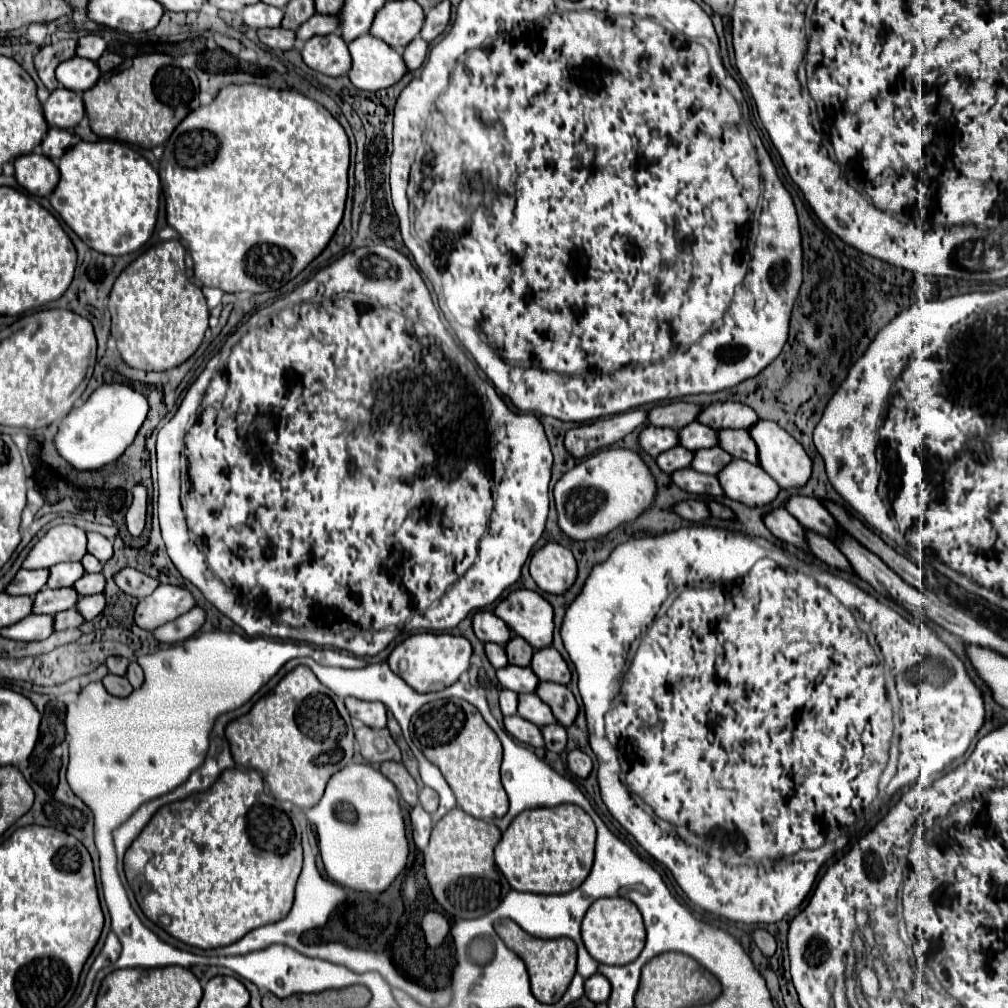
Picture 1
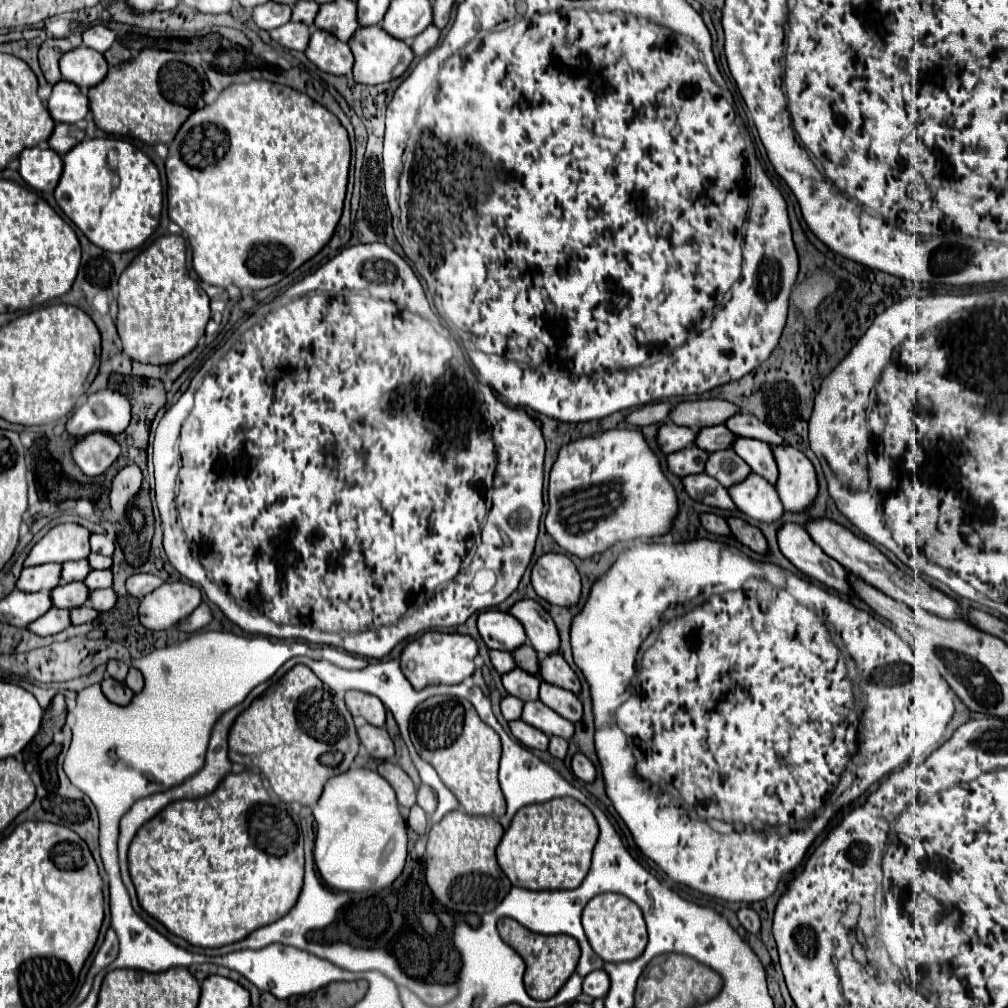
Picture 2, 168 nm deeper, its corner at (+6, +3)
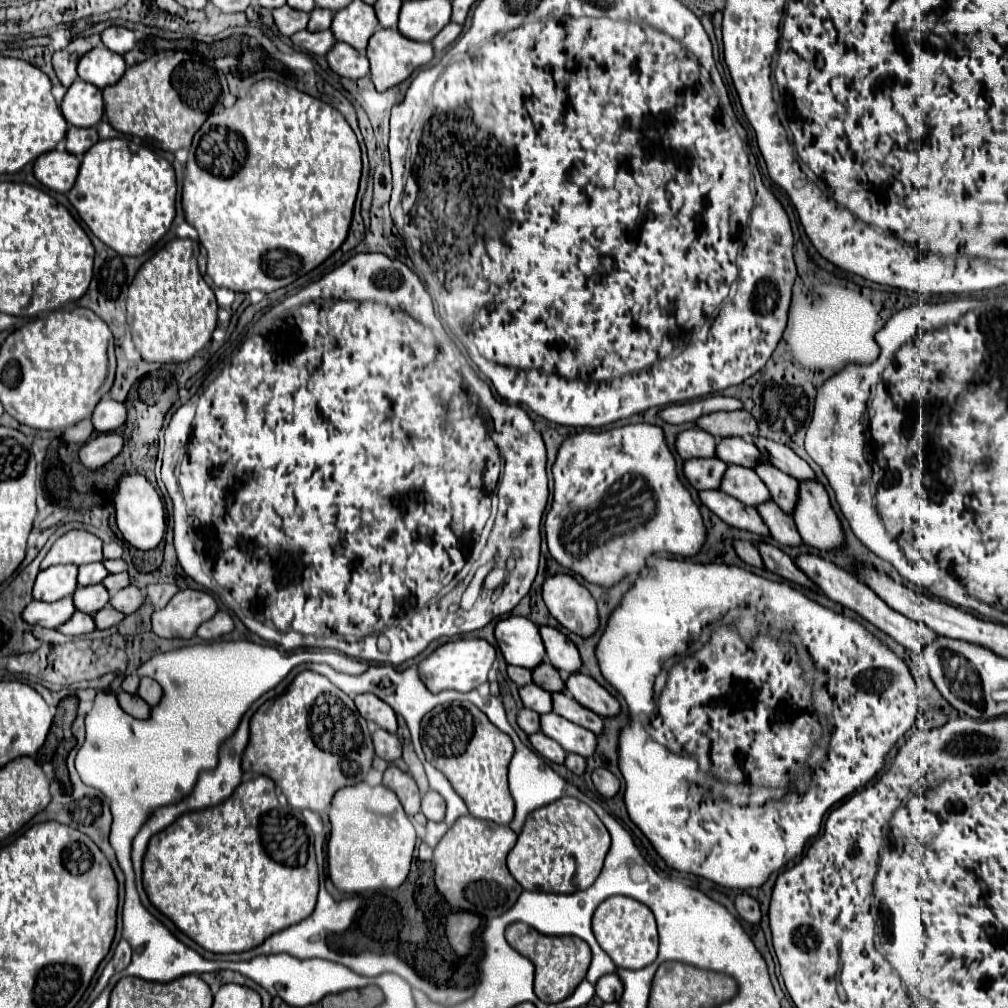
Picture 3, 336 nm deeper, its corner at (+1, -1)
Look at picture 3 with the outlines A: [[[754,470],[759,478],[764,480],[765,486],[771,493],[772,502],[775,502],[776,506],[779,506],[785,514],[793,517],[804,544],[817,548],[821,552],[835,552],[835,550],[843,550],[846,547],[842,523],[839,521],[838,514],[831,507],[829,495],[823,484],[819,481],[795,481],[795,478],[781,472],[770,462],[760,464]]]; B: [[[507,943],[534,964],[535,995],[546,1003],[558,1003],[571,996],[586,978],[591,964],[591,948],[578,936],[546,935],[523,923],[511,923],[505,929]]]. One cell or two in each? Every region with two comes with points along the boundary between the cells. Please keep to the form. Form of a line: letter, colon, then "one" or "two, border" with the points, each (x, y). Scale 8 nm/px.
A: two, border (800, 482), (797, 499), (792, 516)
B: one

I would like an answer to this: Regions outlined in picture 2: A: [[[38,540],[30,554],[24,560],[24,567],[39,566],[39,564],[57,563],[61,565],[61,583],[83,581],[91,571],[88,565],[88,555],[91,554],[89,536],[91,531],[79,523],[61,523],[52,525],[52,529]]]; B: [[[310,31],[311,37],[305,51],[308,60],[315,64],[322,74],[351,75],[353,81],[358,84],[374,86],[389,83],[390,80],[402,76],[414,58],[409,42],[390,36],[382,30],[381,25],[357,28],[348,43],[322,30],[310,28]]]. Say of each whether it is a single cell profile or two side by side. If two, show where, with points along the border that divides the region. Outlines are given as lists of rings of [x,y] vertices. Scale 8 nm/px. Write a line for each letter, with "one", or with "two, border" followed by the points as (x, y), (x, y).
A: two, border (87, 559), (69, 560), (65, 561), (62, 565)
B: two, border (347, 43), (353, 57), (351, 74)

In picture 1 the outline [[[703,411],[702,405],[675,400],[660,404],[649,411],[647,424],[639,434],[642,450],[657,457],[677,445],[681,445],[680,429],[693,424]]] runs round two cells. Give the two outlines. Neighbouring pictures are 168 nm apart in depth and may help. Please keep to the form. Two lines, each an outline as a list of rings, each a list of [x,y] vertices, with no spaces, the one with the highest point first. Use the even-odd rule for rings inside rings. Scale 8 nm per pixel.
[[[675,400],[652,408],[648,414],[647,424],[680,431],[698,420],[702,411],[702,405]]]
[[[646,424],[639,434],[639,445],[646,454],[655,458],[665,451],[681,445],[681,437],[679,437],[677,429]]]

